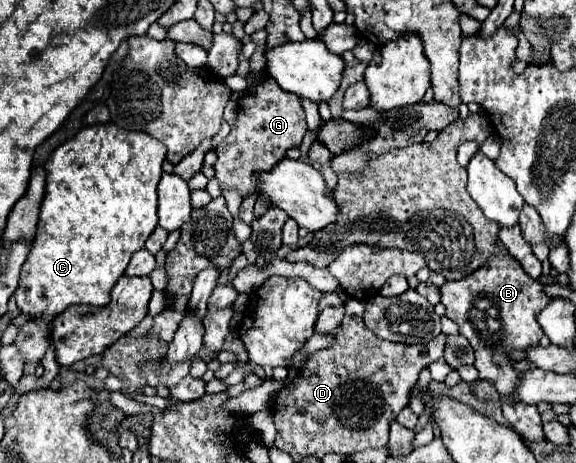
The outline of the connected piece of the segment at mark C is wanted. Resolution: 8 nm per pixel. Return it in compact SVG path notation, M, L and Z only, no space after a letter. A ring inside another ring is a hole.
M112 122L108 124L94 124L94 126L86 126L82 128L74 138L66 140L62 146L58 146L48 162L46 162L46 196L44 196L44 202L42 202L42 208L40 208L40 222L38 222L38 228L36 228L36 236L34 236L34 242L32 242L32 250L22 266L22 272L20 272L20 284L18 284L18 290L16 290L16 302L18 302L18 308L22 314L28 314L34 322L42 322L46 328L50 326L50 322L54 320L54 316L58 316L60 312L64 312L68 306L74 306L74 304L90 304L90 306L106 306L110 302L110 292L114 288L114 284L118 282L118 278L124 274L132 254L140 248L144 248L144 242L146 238L154 232L154 228L158 226L158 212L156 212L156 186L158 186L158 180L160 180L160 174L162 174L162 162L164 162L164 156L166 156L166 146L154 138L150 138L148 134L142 134L142 132L128 132L128 130L122 130L118 126L114 126Z

